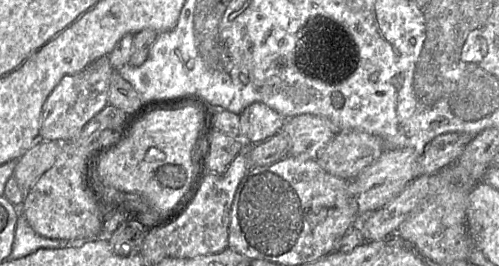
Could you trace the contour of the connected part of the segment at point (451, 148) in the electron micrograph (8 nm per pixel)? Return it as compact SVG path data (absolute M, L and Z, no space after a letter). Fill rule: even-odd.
M446 133L432 140L421 153L421 175L428 175L453 163L475 136L468 133Z

